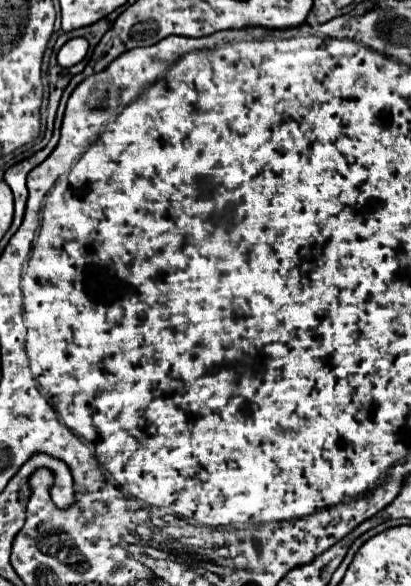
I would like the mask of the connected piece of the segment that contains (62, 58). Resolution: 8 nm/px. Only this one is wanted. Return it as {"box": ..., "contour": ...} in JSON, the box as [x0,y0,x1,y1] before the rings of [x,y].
{"box":[57,38,89,68],"contour":[[[73,38],[73,40],[65,42],[65,44],[61,46],[59,54],[57,54],[57,62],[59,62],[59,66],[63,66],[63,68],[71,68],[71,66],[79,64],[79,62],[85,58],[87,48],[89,48],[89,44],[87,44],[85,38]]]}

